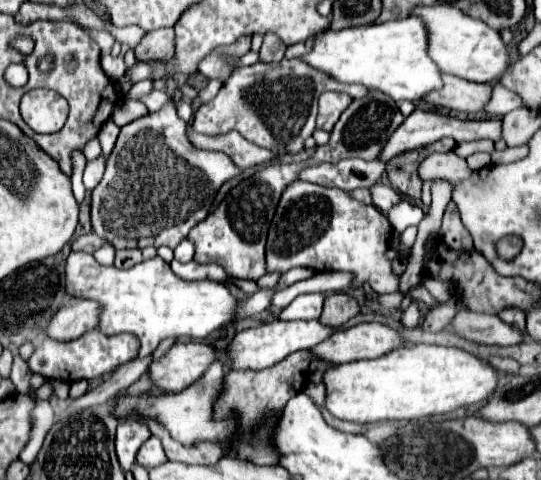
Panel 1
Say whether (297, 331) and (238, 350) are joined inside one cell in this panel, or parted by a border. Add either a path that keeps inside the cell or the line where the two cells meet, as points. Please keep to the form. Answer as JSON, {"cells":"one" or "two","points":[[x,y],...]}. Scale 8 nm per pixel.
{"cells":"one","points":[[267,350]]}

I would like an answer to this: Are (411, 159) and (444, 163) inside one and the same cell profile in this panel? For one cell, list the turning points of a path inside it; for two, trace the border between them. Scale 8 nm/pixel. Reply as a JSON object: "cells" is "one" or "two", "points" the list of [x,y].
{"cells":"two","points":[[423,181],[419,175],[419,167],[420,164],[426,158],[428,158],[429,155],[435,153],[446,153],[454,151]]}

